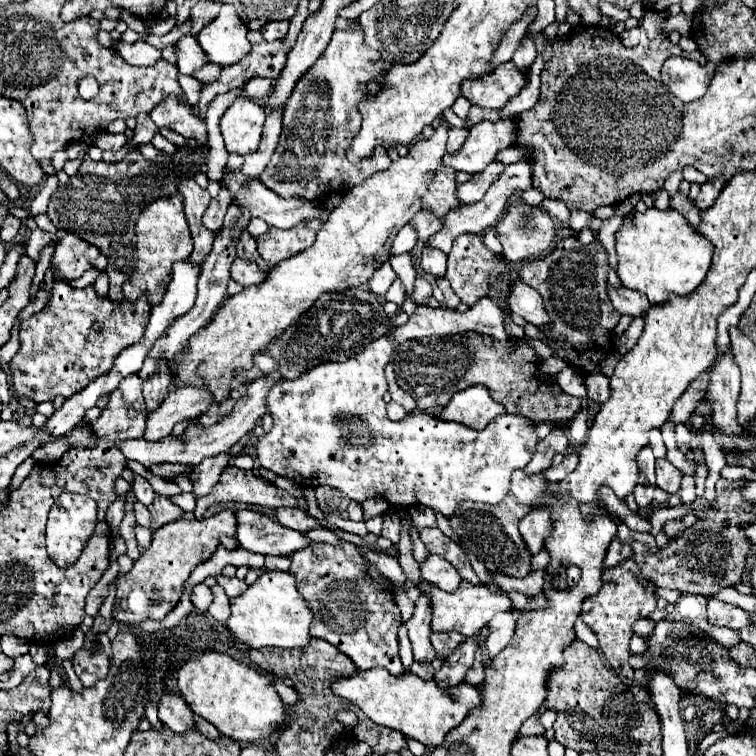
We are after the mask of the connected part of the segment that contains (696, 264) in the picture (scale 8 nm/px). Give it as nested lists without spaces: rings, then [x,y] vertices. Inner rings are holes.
[[[649,208],[643,214],[633,212],[631,222],[623,222],[615,234],[615,250],[617,276],[621,284],[645,294],[651,306],[663,304],[671,294],[691,294],[703,282],[713,254],[709,240],[689,228],[687,220],[679,212],[657,208]]]

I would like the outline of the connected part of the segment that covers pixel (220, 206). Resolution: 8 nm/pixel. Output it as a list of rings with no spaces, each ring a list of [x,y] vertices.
[[[223,186],[223,190],[219,192],[219,196],[209,204],[209,208],[205,210],[203,216],[203,224],[205,228],[209,228],[211,232],[217,232],[223,226],[223,216],[227,212],[227,206],[231,204],[231,196],[227,192],[227,188]]]

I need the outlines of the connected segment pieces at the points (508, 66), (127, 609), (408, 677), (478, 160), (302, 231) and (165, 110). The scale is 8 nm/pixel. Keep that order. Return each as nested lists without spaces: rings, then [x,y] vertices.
[[[505,62],[479,80],[465,80],[461,84],[461,96],[465,96],[473,106],[501,110],[525,84],[527,76],[521,74],[513,62]]]
[[[223,510],[215,516],[207,516],[203,520],[173,520],[157,532],[153,532],[151,546],[135,560],[133,568],[127,574],[119,576],[117,596],[113,604],[113,620],[119,624],[135,624],[147,618],[163,620],[179,602],[183,584],[197,564],[211,558],[215,548],[219,546],[219,536],[233,536],[237,530],[237,520],[231,510]]]
[[[371,668],[371,670],[357,670],[353,676],[337,678],[331,684],[331,690],[349,700],[351,704],[359,706],[369,720],[375,724],[399,730],[403,736],[419,740],[425,746],[441,746],[445,734],[459,726],[465,716],[481,704],[479,690],[469,684],[457,684],[453,688],[441,690],[433,680],[425,682],[419,676],[405,672],[405,676],[391,676],[385,668]]]
[[[499,120],[499,122],[479,122],[469,130],[461,152],[445,154],[443,164],[453,168],[455,172],[477,174],[491,164],[495,154],[501,148],[509,148],[515,142],[515,122]]]
[[[309,220],[309,224],[297,224],[291,230],[277,230],[269,228],[263,236],[257,238],[257,248],[261,258],[273,268],[277,262],[299,254],[301,250],[309,248],[315,242],[315,234],[319,230],[319,220]]]
[[[169,96],[169,100],[163,100],[161,104],[157,104],[157,108],[153,108],[151,118],[159,128],[175,130],[187,140],[195,140],[199,146],[207,148],[205,122],[199,116],[193,116],[193,106],[189,106],[187,102]]]

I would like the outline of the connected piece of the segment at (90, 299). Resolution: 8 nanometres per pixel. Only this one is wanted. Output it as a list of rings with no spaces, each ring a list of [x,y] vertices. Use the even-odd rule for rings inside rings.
[[[55,280],[49,306],[19,324],[21,346],[9,364],[11,382],[17,394],[39,404],[51,402],[55,396],[69,398],[83,390],[91,380],[111,370],[121,350],[141,340],[149,322],[149,312],[151,306],[145,296],[137,302],[123,298],[119,304],[113,304],[109,302],[109,296],[97,296],[93,286],[77,290]],[[95,322],[99,324],[99,330],[93,328]]]

